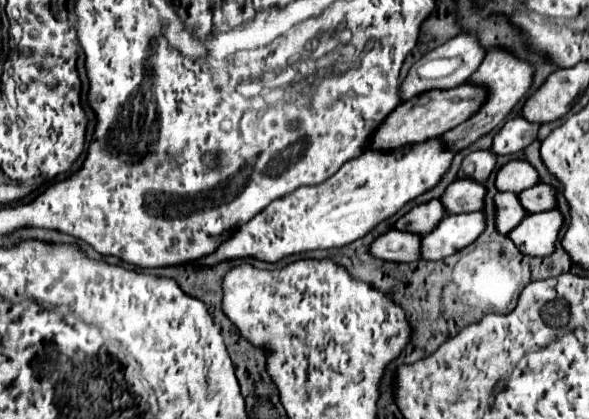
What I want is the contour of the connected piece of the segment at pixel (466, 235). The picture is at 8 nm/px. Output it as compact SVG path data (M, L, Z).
M482 211L476 213L460 213L460 215L446 215L438 227L422 237L420 241L420 257L422 261L438 261L444 257L454 255L462 247L470 245L482 231L486 219Z

